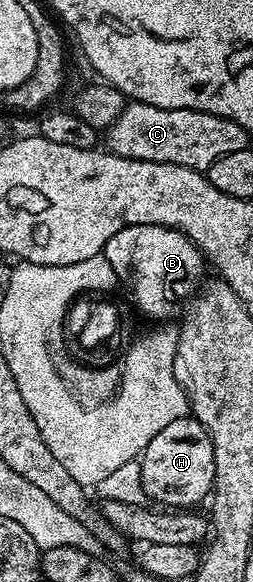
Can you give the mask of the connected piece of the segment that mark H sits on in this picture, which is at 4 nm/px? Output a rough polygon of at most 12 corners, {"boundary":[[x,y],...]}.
{"boundary":[[198,419],[171,421],[140,456],[154,504],[210,498],[213,442]]}

